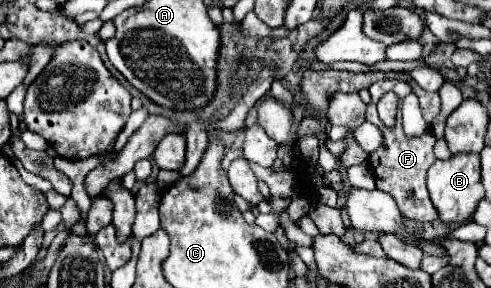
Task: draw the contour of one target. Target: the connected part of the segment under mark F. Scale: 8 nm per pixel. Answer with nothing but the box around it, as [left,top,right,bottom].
[366,79,438,221]

